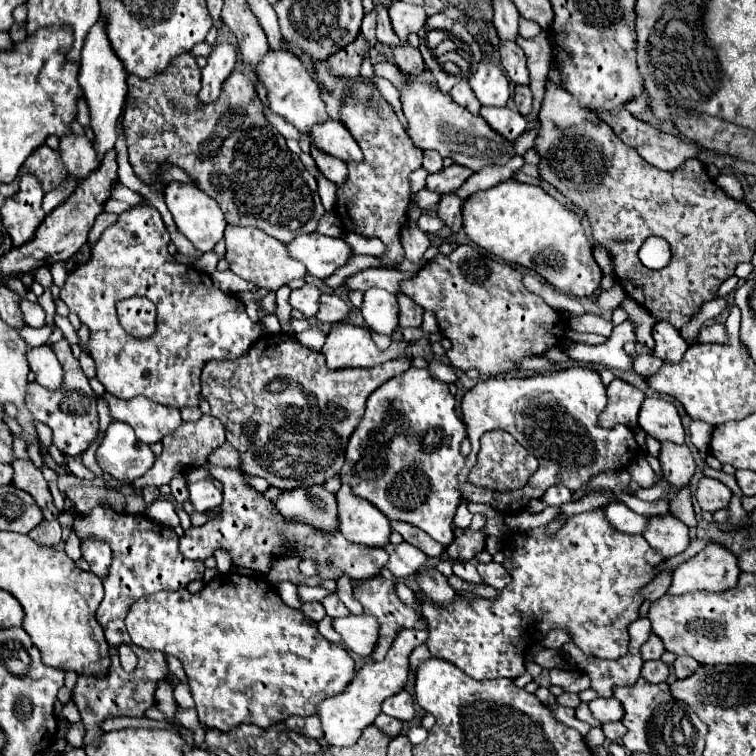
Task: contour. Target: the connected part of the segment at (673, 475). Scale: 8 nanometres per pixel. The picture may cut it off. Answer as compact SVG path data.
M664 442L658 460L662 464L664 480L670 484L670 492L678 492L684 486L688 486L688 482L696 470L696 464L694 464L694 456L686 444L678 446L672 442Z

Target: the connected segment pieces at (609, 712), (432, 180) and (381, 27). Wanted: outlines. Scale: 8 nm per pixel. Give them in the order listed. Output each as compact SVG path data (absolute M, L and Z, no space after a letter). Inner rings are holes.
M596 698L588 706L590 706L594 718L598 718L602 724L604 722L618 722L624 714L624 710L622 710L620 702L616 702L616 698L608 698L608 700L606 698Z
M452 164L448 168L442 168L440 172L434 172L434 174L428 174L426 178L426 188L432 190L432 192L438 192L438 194L448 194L448 192L454 192L456 188L460 188L466 178L470 178L474 172L460 166L460 164Z
M376 2L376 4L374 4L374 10L376 10L376 38L378 38L378 42L390 44L390 46L404 44L404 42L400 42L400 38L394 34L392 26L390 26L390 20L388 20L386 8L384 8L380 2Z

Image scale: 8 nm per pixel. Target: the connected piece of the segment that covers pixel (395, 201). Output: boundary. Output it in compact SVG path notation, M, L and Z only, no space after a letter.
M376 92L376 98L380 98L382 110L368 110L368 106L356 106L356 102L340 104L340 122L360 144L364 160L346 162L348 176L336 186L336 214L346 222L348 230L366 238L380 238L386 246L386 252L378 256L378 260L384 268L398 268L404 262L400 230L408 222L408 174L422 166L422 152L406 136L404 126L380 92Z

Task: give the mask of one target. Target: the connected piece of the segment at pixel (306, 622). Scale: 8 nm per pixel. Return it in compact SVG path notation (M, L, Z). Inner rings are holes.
M226 572L218 574L198 594L176 590L138 598L130 606L126 628L136 646L160 650L182 662L202 726L218 728L222 732L244 722L268 728L290 716L316 714L316 706L322 700L340 694L354 676L354 660L342 644L328 642L318 632L316 622L306 618L300 610L284 604L282 612L272 612L274 604L282 606L274 590L262 586L260 592L256 578Z

